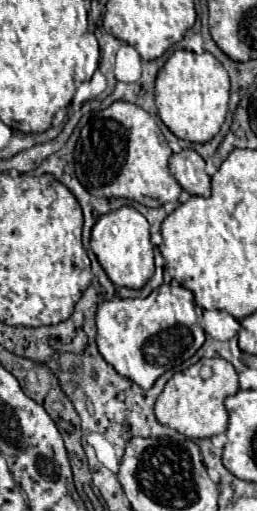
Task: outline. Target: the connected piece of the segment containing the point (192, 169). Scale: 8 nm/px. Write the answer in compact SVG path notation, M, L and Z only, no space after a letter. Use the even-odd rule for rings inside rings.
M181 150L169 158L175 180L191 196L211 196L211 178L205 172L205 160L195 150Z

